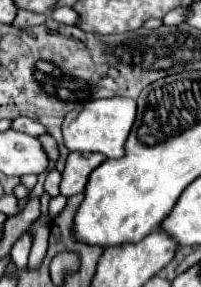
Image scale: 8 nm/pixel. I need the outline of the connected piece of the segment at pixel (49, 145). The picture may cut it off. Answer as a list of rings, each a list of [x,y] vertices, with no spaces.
[[[41,134],[41,136],[37,136],[37,140],[41,142],[41,146],[43,146],[43,150],[47,152],[49,160],[57,162],[57,158],[59,158],[59,150],[57,150],[57,144],[55,144],[55,140],[53,140],[49,134]]]

